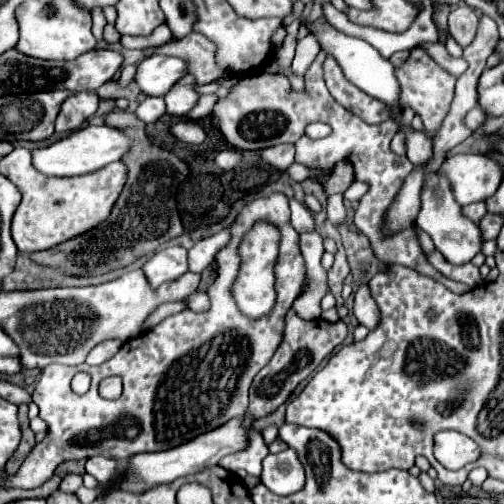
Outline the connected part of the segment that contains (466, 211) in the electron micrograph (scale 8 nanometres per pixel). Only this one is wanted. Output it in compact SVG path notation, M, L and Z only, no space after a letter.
M471 203L471 205L465 205L465 207L463 207L463 215L465 215L467 219L471 219L473 223L479 223L485 213L487 213L485 203Z

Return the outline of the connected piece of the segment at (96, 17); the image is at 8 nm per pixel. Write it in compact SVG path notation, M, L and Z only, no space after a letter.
M101 7L91 9L91 15L93 15L93 35L99 41L101 35L103 35L103 27L107 25L107 21L105 21L105 15L103 15L103 9Z

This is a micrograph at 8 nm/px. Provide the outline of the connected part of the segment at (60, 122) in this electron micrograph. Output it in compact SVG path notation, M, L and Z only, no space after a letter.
M79 91L63 101L61 113L55 121L55 131L73 131L79 129L81 123L97 111L99 97L95 91Z

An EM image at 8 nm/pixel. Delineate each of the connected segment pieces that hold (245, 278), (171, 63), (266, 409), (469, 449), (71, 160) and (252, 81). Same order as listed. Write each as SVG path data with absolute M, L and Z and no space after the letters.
M259 219L243 235L243 239L239 243L241 265L239 265L237 279L235 279L233 287L231 287L231 295L233 295L239 311L249 319L267 317L271 313L271 309L275 307L277 291L275 291L275 271L273 269L275 269L277 253L279 253L279 239L281 239L279 235L281 235L281 231L279 231L277 225Z
M153 55L137 65L133 83L145 95L165 95L187 73L185 61L179 57Z
M293 309L285 317L285 331L283 341L279 343L275 355L271 361L255 375L251 387L249 387L249 411L253 417L265 417L273 413L281 403L287 401L287 397L293 393L293 389L313 375L313 371L321 365L321 361L339 347L347 337L347 325L343 321L329 323L325 319L313 319L305 321L301 319Z
M439 431L435 435L435 457L445 469L461 469L481 457L479 445L459 431Z
M89 125L85 129L73 131L67 137L47 145L33 149L33 167L43 173L43 175L53 175L53 177L73 177L73 175L85 175L91 171L97 171L113 161L119 161L125 151L129 149L127 137L107 125Z
M320 50L317 59L313 61L313 65L309 67L309 71L305 75L305 93L295 93L285 75L265 75L265 73L257 75L255 73L249 77L241 77L231 87L229 95L221 97L215 103L215 107L209 115L213 129L219 131L233 149L257 151L257 149L273 147L279 143L295 143L303 135L307 123L313 123L313 121L327 123L333 129L331 141L335 143L333 145L335 151L341 149L341 155L335 155L335 161L347 159L355 167L355 179L369 183L369 191L361 197L361 203L355 211L355 225L371 241L371 247L373 247L379 263L383 267L389 267L393 263L409 267L409 269L417 271L419 275L433 277L435 281L439 281L447 289L451 289L453 293L469 291L469 287L465 283L443 277L439 271L435 271L427 263L423 249L419 247L419 241L415 239L415 227L401 231L393 237L383 237L379 233L383 215L385 215L387 207L391 205L391 199L397 195L405 175L413 169L413 163L407 161L407 157L399 157L389 149L393 135L399 131L399 125L395 121L383 121L379 125L369 125L361 117L351 113L349 109L341 107L337 101L333 101L331 93L327 91L325 79L323 79L323 59L325 58L326 53Z

